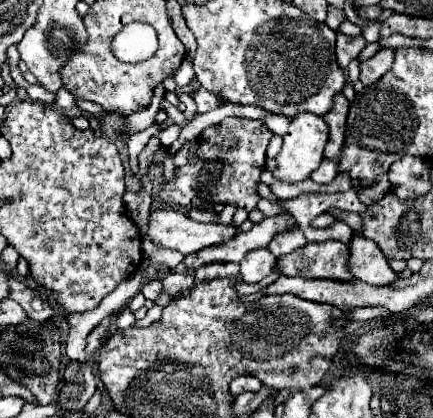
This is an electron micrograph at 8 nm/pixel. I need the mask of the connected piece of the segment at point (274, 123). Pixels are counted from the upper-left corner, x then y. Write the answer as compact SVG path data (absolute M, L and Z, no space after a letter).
M265 116L263 122L265 122L267 128L273 130L276 135L284 136L288 132L291 120L289 120L289 118L281 118L281 116Z

